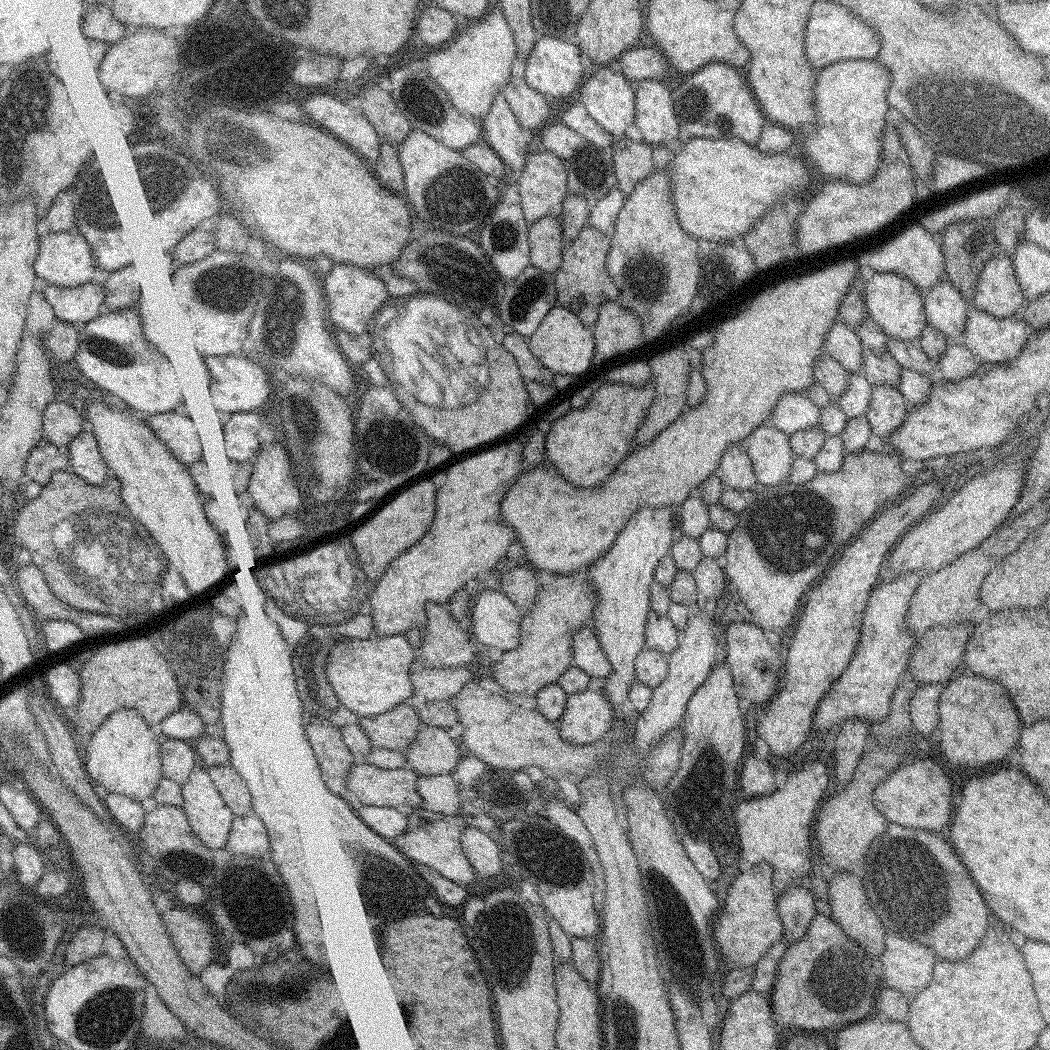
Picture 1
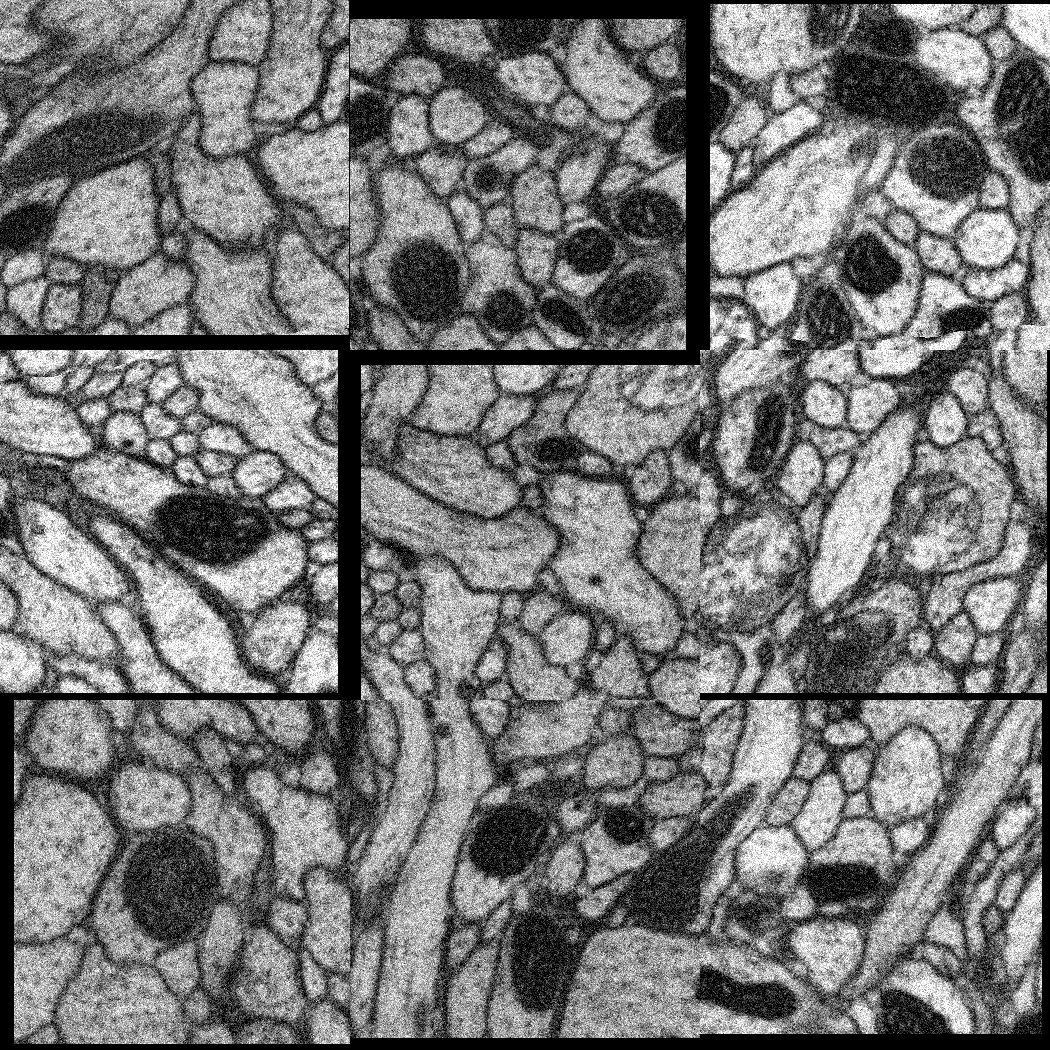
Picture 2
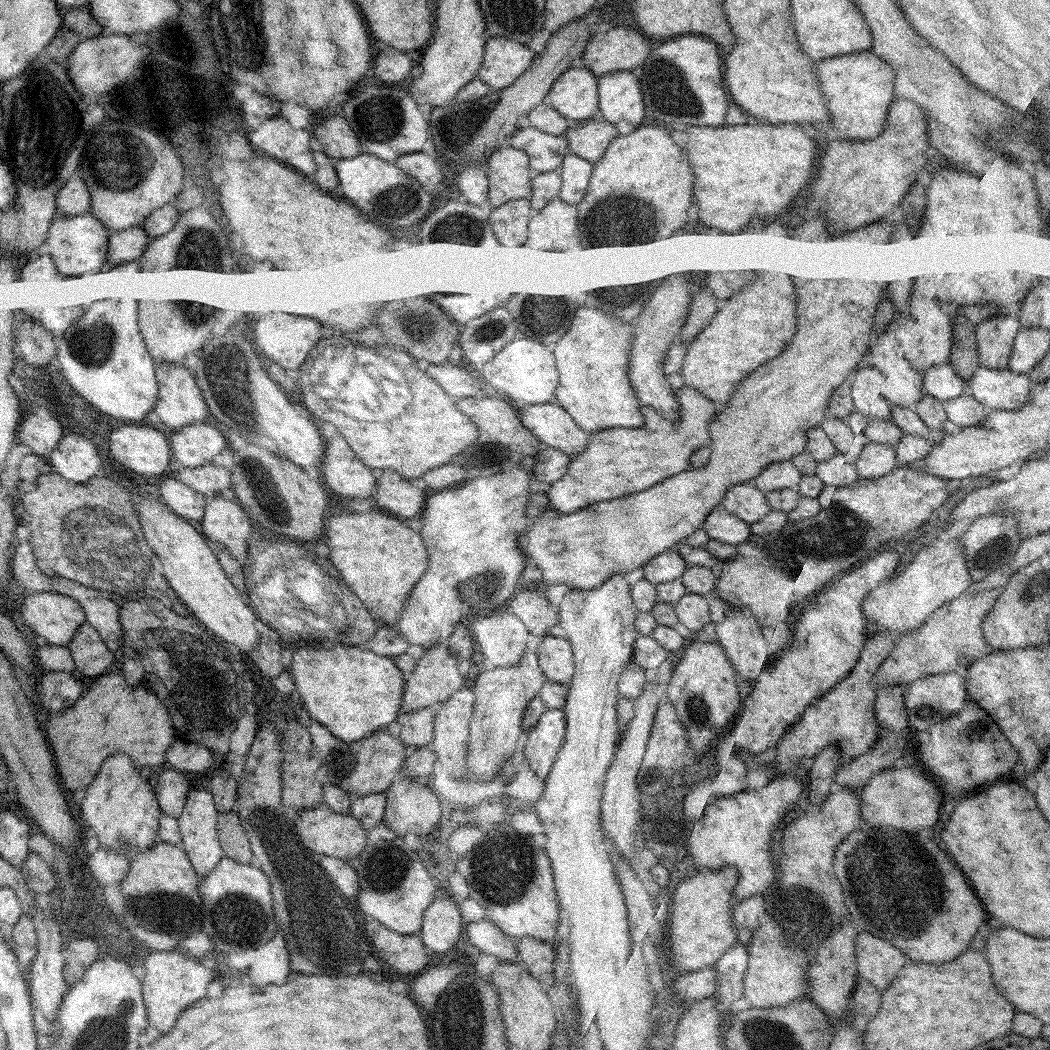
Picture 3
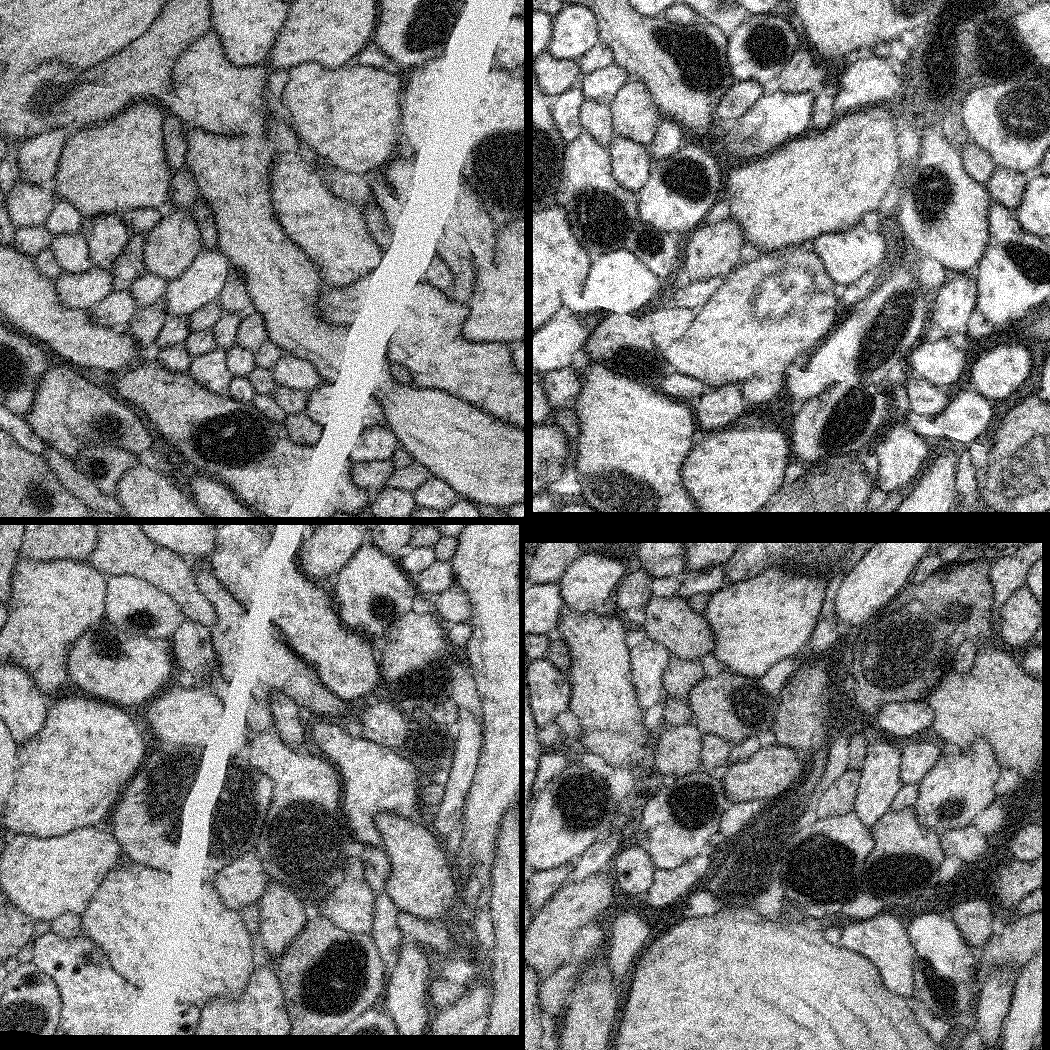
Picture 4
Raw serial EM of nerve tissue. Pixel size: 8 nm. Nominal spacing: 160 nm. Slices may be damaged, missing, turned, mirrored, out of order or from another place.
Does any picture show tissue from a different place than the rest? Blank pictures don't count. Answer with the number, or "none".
none

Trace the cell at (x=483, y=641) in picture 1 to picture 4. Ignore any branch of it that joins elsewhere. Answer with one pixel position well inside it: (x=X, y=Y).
(x=585, y=582)

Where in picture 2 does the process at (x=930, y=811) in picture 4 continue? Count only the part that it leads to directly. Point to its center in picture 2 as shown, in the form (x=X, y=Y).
(x=904, y=780)

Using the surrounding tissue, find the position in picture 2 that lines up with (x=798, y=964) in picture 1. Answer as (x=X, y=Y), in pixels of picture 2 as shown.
(x=270, y=958)

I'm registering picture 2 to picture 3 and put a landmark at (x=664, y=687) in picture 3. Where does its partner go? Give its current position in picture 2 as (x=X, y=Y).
(x=388, y=685)

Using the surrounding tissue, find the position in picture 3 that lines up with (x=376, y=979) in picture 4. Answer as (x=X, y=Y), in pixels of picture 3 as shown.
(x=717, y=1047)

